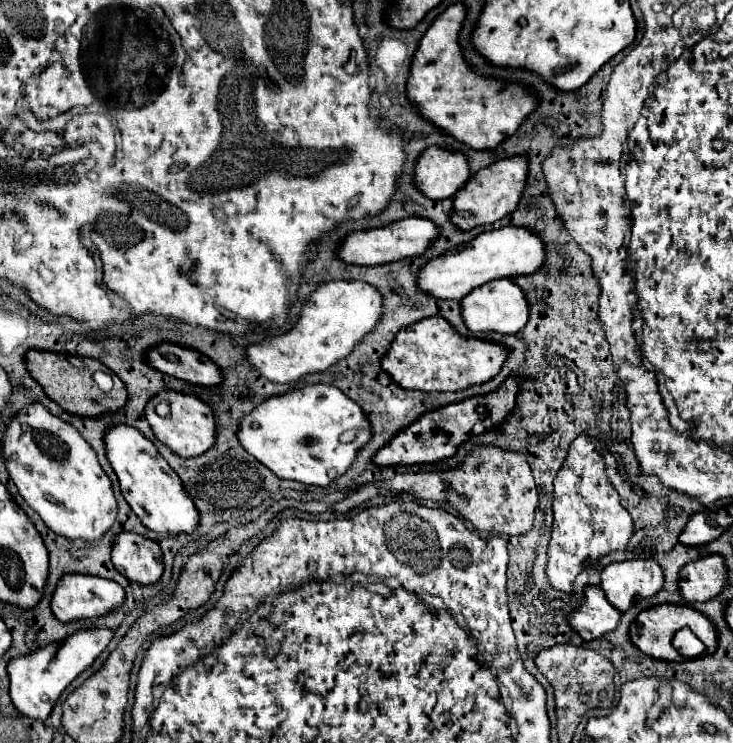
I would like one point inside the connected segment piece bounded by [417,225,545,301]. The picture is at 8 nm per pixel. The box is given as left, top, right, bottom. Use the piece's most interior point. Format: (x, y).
(503, 253)

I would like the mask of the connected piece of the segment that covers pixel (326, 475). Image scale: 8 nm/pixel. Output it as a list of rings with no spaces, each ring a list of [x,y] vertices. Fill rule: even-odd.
[[[319,383],[319,385],[303,385],[291,389],[289,393],[265,399],[261,405],[257,405],[257,409],[247,413],[247,417],[241,417],[237,437],[241,445],[247,449],[247,453],[253,455],[257,461],[261,461],[277,477],[327,487],[333,479],[337,479],[349,469],[359,449],[371,439],[369,429],[371,427],[363,409],[355,401],[345,397],[337,387]]]

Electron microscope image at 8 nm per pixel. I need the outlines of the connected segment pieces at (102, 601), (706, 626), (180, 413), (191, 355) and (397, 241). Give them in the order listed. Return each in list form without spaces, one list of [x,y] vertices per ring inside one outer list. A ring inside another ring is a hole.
[[[69,573],[63,575],[53,591],[51,597],[51,611],[53,615],[63,621],[75,621],[75,619],[89,619],[89,617],[99,617],[109,613],[111,609],[119,607],[125,601],[125,591],[117,581],[93,577],[93,575],[81,575],[81,573]]]
[[[655,605],[655,607],[649,607],[645,611],[641,611],[637,615],[637,621],[633,621],[633,625],[629,627],[629,639],[633,641],[633,645],[637,649],[641,649],[645,655],[653,657],[653,659],[661,659],[661,661],[685,661],[673,647],[671,647],[671,637],[683,629],[683,627],[689,627],[695,637],[699,641],[703,641],[705,649],[707,651],[715,651],[717,647],[717,633],[715,633],[715,627],[713,623],[699,611],[695,611],[693,607],[689,605]]]
[[[161,391],[157,395],[153,395],[149,399],[149,403],[145,405],[145,417],[155,433],[155,437],[167,445],[173,453],[177,453],[179,457],[197,457],[205,451],[209,451],[215,443],[215,421],[213,421],[213,411],[209,409],[209,405],[193,395],[185,395],[185,393],[177,393],[177,391]],[[159,401],[169,401],[169,415],[167,417],[159,417],[155,413],[155,405]]]
[[[159,343],[153,349],[147,349],[149,365],[153,365],[157,371],[183,379],[193,385],[219,385],[221,383],[221,371],[209,357],[203,353],[173,345],[173,343]]]
[[[409,217],[401,221],[393,221],[389,225],[367,229],[367,231],[353,231],[349,233],[343,243],[337,249],[337,255],[351,263],[351,265],[385,265],[391,261],[399,261],[405,257],[421,255],[435,239],[437,239],[437,227],[433,221],[423,217]]]

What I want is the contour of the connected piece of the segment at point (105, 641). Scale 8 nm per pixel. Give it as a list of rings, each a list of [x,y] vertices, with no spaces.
[[[105,627],[79,629],[63,643],[47,645],[45,649],[37,649],[25,657],[13,657],[7,665],[7,673],[9,673],[9,695],[17,711],[25,717],[45,721],[63,689],[97,659],[97,655],[109,645],[111,637],[113,631]]]

